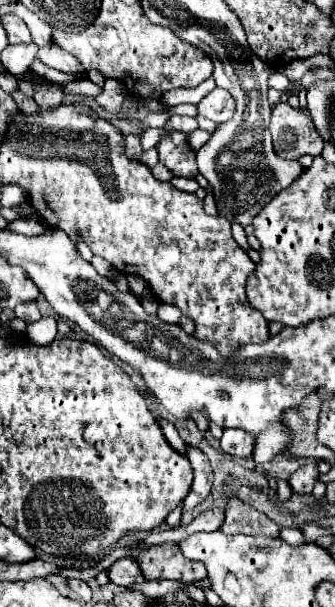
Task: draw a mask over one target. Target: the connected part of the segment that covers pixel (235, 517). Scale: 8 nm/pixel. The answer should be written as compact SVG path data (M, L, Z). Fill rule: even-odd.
M229 497L229 505L225 509L225 521L221 525L225 535L263 535L263 537L279 537L279 527L261 511L245 505L237 497Z

